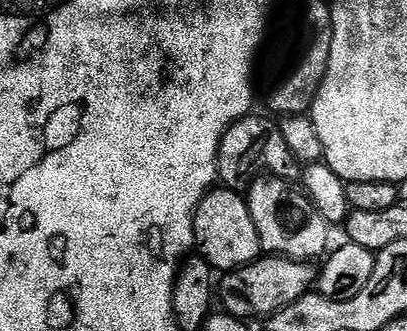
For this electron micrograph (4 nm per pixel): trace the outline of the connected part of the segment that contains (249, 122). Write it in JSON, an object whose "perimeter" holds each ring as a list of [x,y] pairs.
{"perimeter":[[[252,114],[243,116],[225,134],[219,143],[217,166],[218,183],[224,188],[231,188],[240,194],[246,193],[254,180],[260,176],[279,176],[282,180],[298,181],[301,176],[301,165],[293,158],[278,123],[274,119],[266,120],[263,116]]]}

